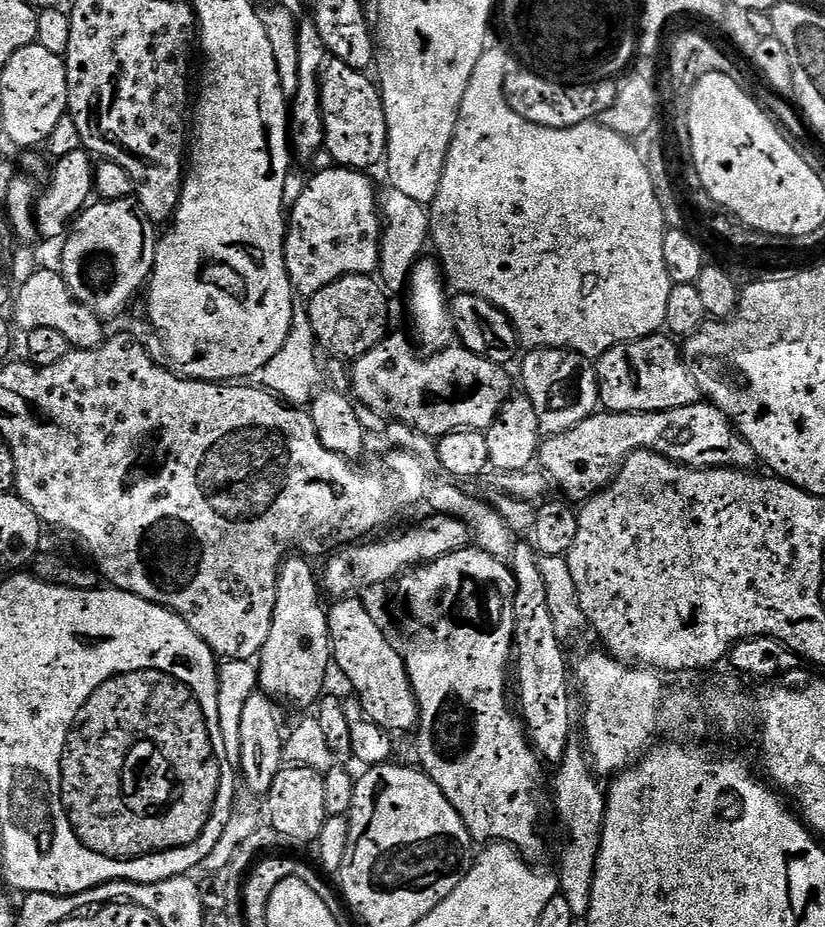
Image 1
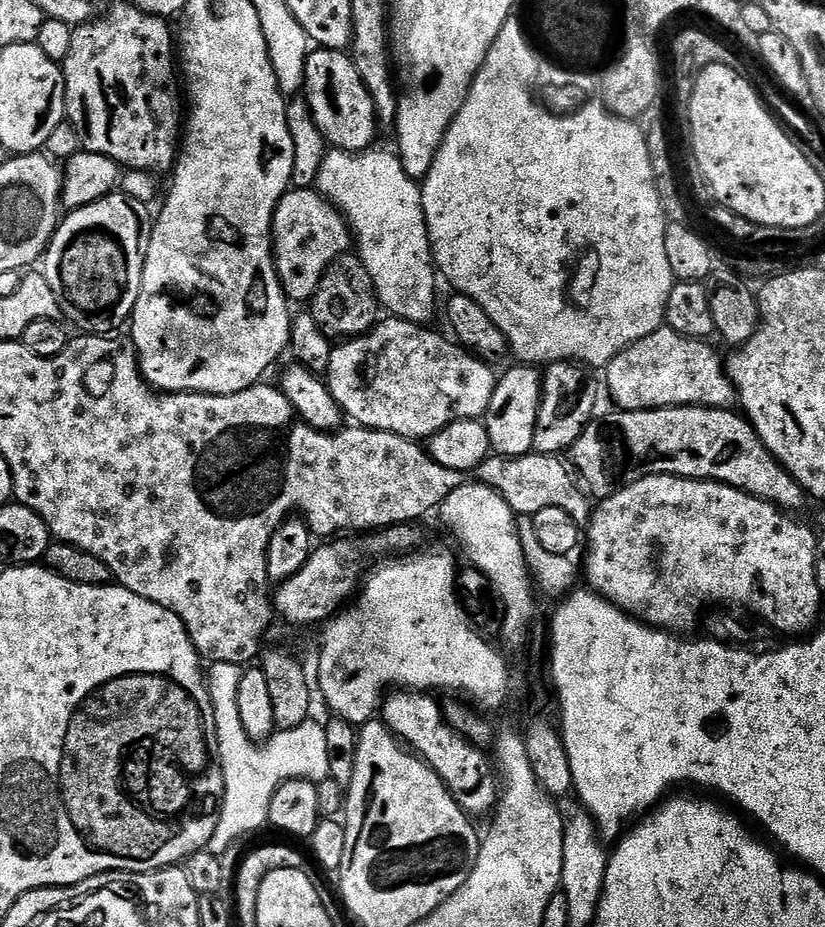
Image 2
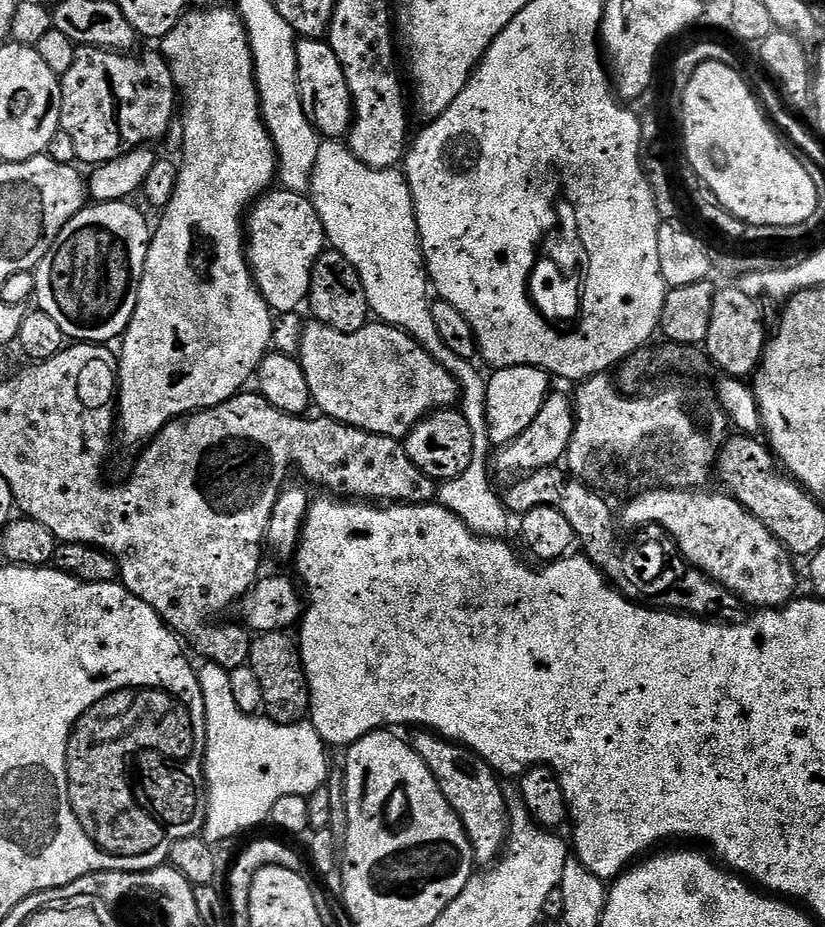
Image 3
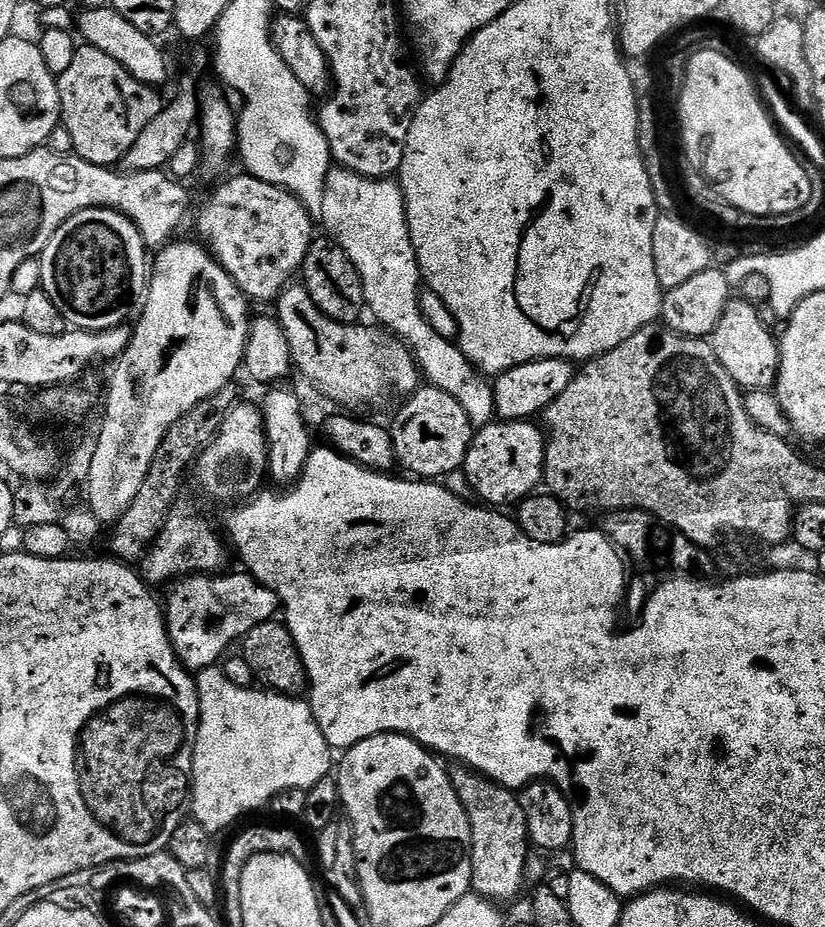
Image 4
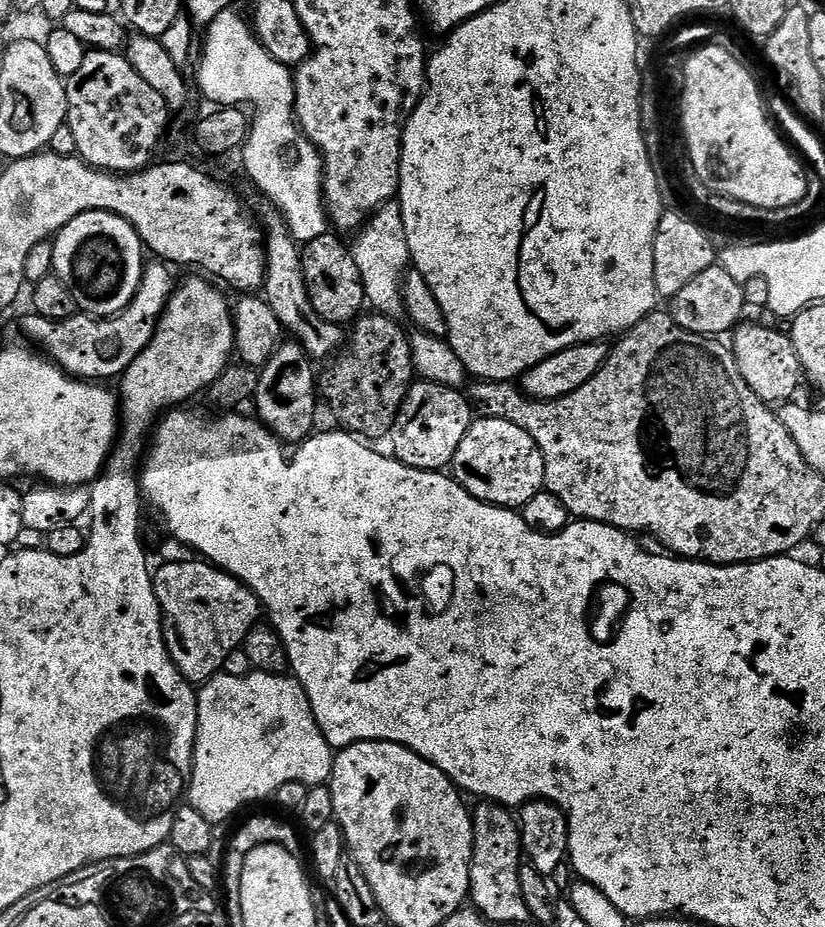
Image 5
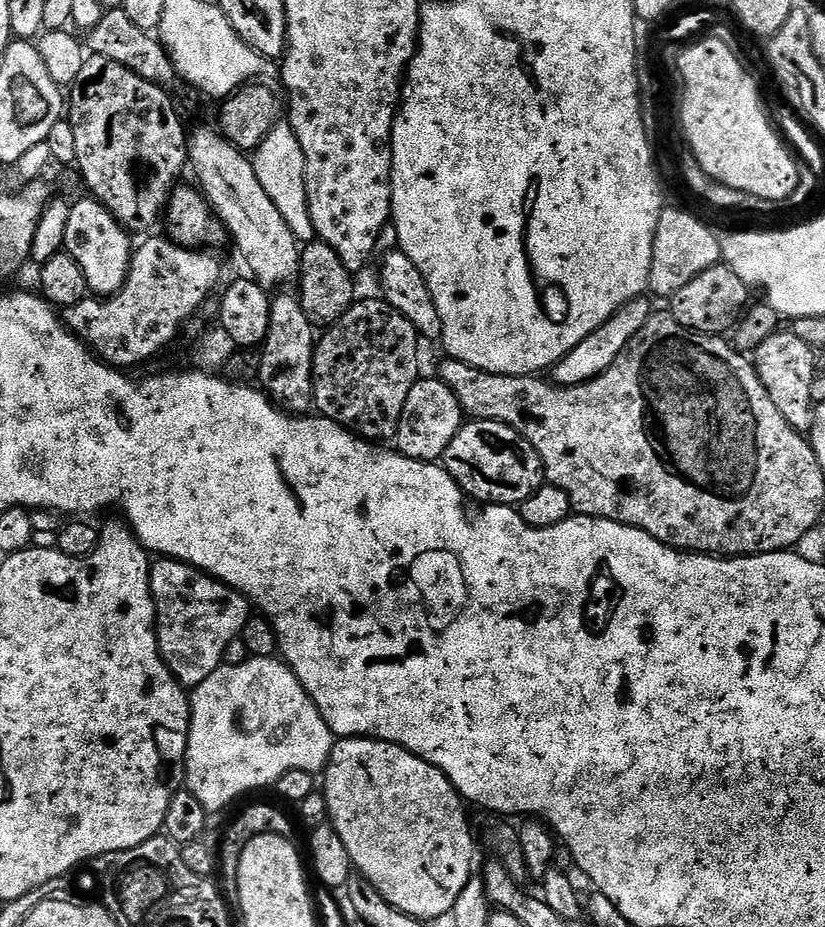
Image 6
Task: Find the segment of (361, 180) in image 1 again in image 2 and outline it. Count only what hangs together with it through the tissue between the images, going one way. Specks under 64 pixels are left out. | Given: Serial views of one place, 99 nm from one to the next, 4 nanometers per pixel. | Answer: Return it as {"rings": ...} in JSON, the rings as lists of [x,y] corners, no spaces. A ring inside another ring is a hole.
{"rings":[[[312,188],[290,190],[282,197],[276,208],[276,219],[272,221],[272,234],[276,272],[284,293],[292,302],[311,301],[328,267],[340,257],[349,255],[354,244],[353,230],[344,213]]]}

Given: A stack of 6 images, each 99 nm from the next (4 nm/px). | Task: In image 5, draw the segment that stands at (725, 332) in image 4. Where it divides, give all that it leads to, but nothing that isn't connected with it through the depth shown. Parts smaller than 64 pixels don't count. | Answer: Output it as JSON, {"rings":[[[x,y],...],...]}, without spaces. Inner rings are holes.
{"rings":[[[744,322],[731,333],[730,347],[742,378],[746,378],[746,386],[750,386],[765,404],[779,406],[795,397],[792,395],[799,390],[800,380],[802,384],[802,369],[791,335],[784,333],[783,336],[778,329],[767,328],[764,324]]]}

